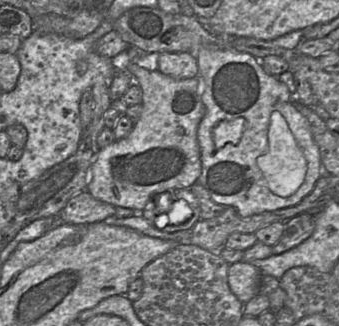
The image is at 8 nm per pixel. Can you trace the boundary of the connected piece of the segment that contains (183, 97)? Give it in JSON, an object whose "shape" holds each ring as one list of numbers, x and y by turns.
{"shape":[[132,63,128,72,142,89,141,116,127,137,99,150,86,191,115,207,143,211,159,194,198,183,202,163,197,134,205,114,202,78,176,79,137,63]]}

